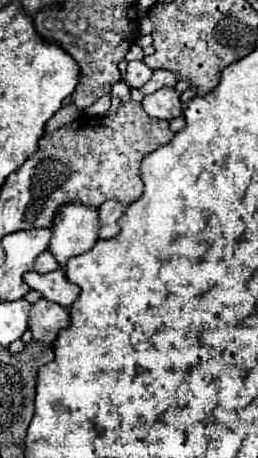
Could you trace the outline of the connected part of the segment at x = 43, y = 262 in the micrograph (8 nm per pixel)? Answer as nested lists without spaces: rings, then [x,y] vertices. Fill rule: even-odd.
[[[44,251],[42,257],[38,257],[38,259],[34,261],[34,271],[38,271],[38,273],[50,273],[50,271],[56,271],[56,269],[60,269],[60,265],[58,265],[58,261],[52,257],[50,251]]]

